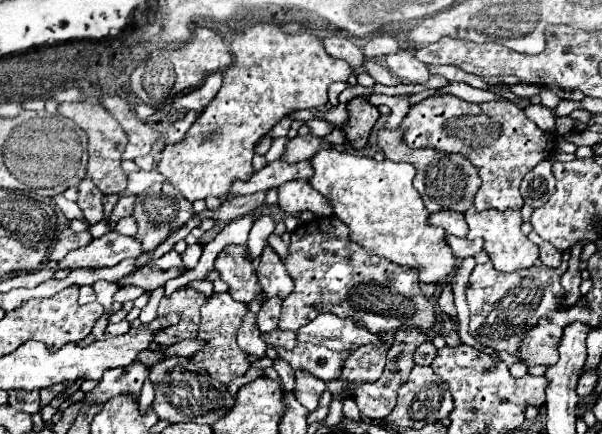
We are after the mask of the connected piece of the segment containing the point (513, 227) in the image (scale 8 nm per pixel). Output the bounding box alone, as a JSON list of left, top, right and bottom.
[464,207,538,271]

